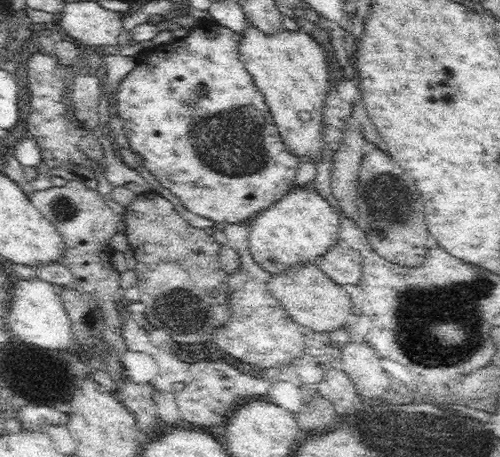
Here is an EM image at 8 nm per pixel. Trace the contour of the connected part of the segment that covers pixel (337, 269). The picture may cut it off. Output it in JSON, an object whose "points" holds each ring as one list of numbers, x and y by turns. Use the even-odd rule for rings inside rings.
{"points":[[341,239,335,242,316,264,336,284,357,284,363,277,363,258,355,247,346,245]]}

